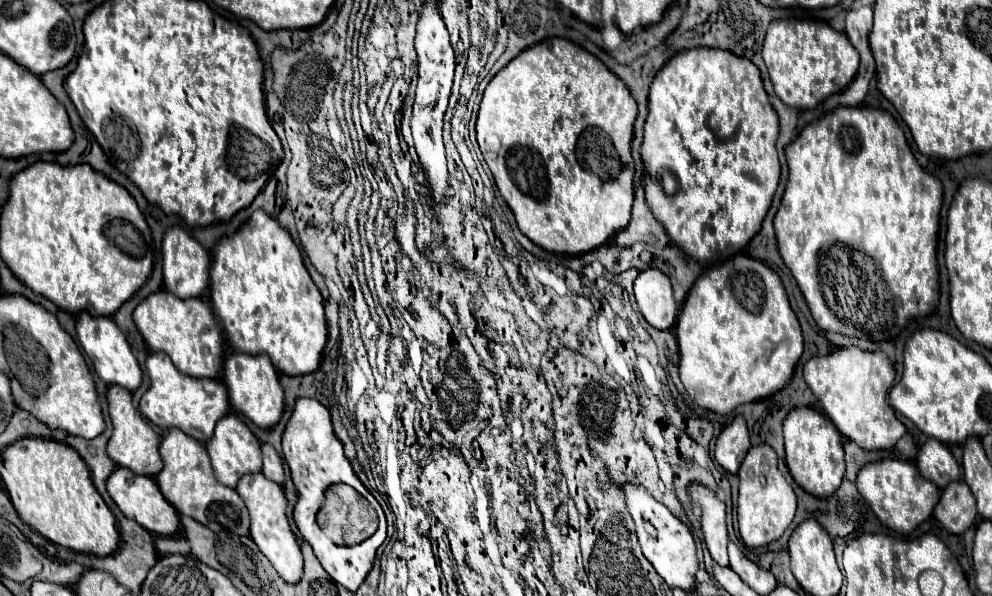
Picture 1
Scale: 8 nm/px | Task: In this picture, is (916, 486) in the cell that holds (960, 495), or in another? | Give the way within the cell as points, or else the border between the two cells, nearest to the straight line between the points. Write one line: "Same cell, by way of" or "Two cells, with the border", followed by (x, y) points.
Two cells, with the border (932, 518), (934, 508), (936, 507), (936, 504), (940, 501), (941, 498), (941, 489)

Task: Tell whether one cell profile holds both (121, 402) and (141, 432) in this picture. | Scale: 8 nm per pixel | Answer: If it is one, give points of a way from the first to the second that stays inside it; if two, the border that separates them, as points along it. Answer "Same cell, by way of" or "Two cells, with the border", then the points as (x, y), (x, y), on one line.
Same cell, by way of (127, 407), (141, 431)

